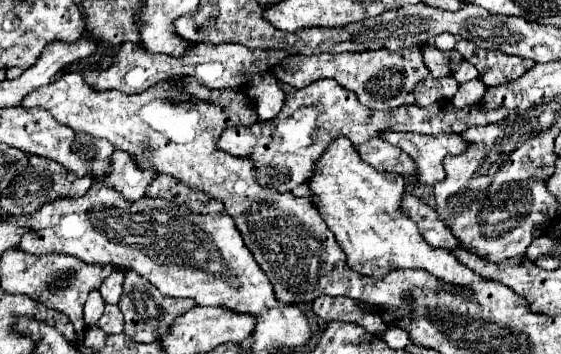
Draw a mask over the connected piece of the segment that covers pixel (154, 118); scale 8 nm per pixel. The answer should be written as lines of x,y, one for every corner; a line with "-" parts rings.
64,72
48,86
32,90
20,108
30,110
40,106
48,110
56,122
70,126
76,132
104,138
116,150
128,152
136,166
174,176
178,182
184,182
194,190
200,190
226,204
224,212
234,218
234,224
240,230
246,246
272,282
276,300
284,304
312,302
322,294
330,294
350,296
376,308
398,310
410,302
408,294
412,288
444,290
464,300
472,298
472,292
466,288
444,284
440,278
426,274
426,270
390,270
384,278
354,274
348,268
344,252
340,250
334,234
326,228
322,216
308,198
296,198
290,192
280,194
260,188
252,176
254,164
248,158
234,158
216,148
216,142
226,128
236,124
250,126
258,120
254,104
242,90
208,90
192,78
184,90
190,90
200,102
184,106
184,116
180,116
180,106
168,100
168,90
170,82
160,82
140,94
124,94
118,90
98,92
90,88
78,72

